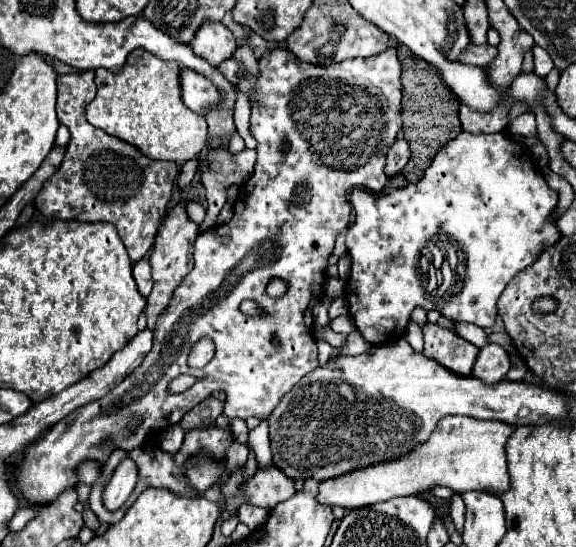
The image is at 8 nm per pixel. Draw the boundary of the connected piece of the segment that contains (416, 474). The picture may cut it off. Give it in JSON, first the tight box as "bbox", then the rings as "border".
{"bbox":[316,415,514,509],"border":[[[450,415],[442,419],[436,431],[430,435],[430,439],[424,445],[416,447],[410,455],[404,455],[388,463],[356,469],[348,475],[340,475],[336,479],[318,483],[316,501],[328,507],[336,505],[344,509],[358,509],[380,501],[388,501],[392,497],[424,493],[436,485],[452,487],[460,495],[464,491],[486,491],[502,497],[504,491],[508,491],[510,487],[506,443],[512,431],[514,427],[508,427],[508,423]]]}

